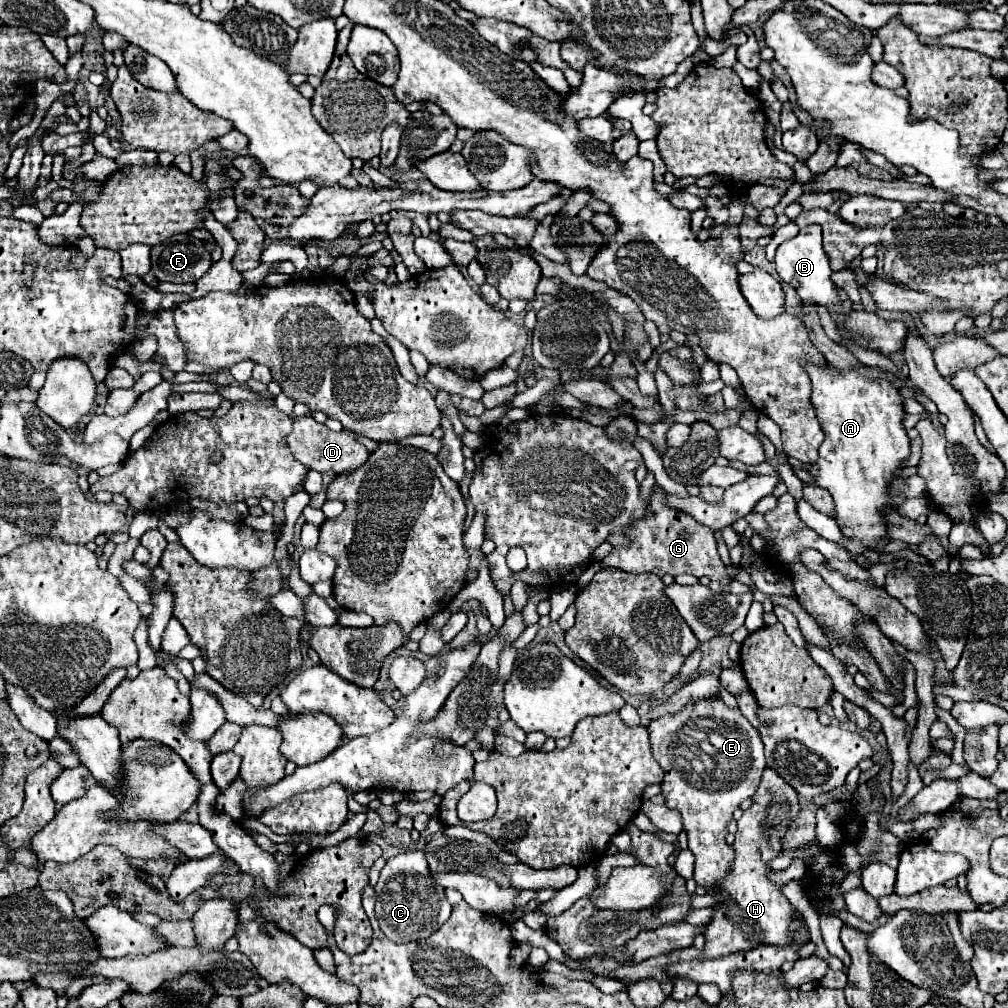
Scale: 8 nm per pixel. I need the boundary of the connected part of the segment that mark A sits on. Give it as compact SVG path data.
M801 360L801 366L813 382L811 402L825 432L811 476L817 486L831 492L837 524L847 538L865 546L885 542L887 524L881 510L887 506L887 484L909 456L909 438L901 424L903 398L887 378L863 376L859 368L837 370L829 364L819 368L807 360Z

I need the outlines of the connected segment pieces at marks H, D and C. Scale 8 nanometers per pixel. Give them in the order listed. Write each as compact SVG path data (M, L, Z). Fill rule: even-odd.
M767 768L761 776L761 784L753 796L753 806L743 812L743 816L737 820L737 832L735 832L735 860L725 878L721 882L715 882L719 892L715 896L719 902L713 906L715 914L711 924L705 930L705 950L697 952L695 948L689 950L677 950L665 956L655 956L645 962L633 964L633 966L619 966L613 970L613 980L619 980L623 984L633 984L645 978L651 980L667 980L665 968L669 962L677 960L693 960L693 958L721 958L725 954L735 952L747 952L757 946L791 946L801 944L801 940L809 940L809 930L801 922L801 918L795 916L791 902L783 896L781 886L771 880L771 874L775 874L769 868L769 862L781 854L781 836L789 830L791 822L799 814L799 802L797 792L771 768ZM791 924L795 924L795 930L791 930Z
M303 416L303 418L295 418L293 420L293 432L289 434L289 450L293 452L293 456L305 464L307 468L311 470L317 470L321 474L351 474L355 472L363 462L369 460L369 450L347 430L341 430L341 432L331 432L325 424L319 424L315 422L315 418L311 416ZM299 420L311 420L307 422L299 422Z
M403 852L387 860L375 888L375 916L383 934L401 944L417 942L435 934L449 918L451 906L441 886L429 872L423 852Z

